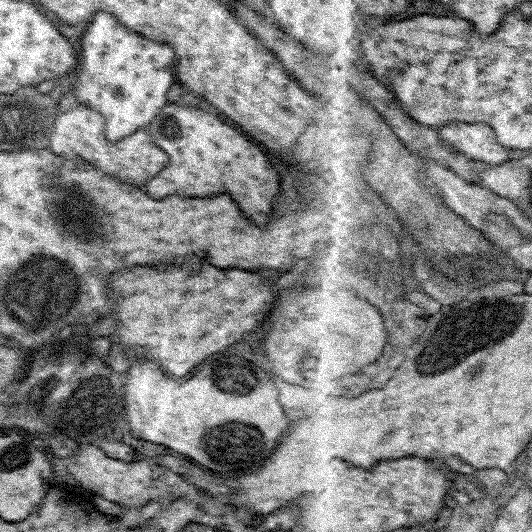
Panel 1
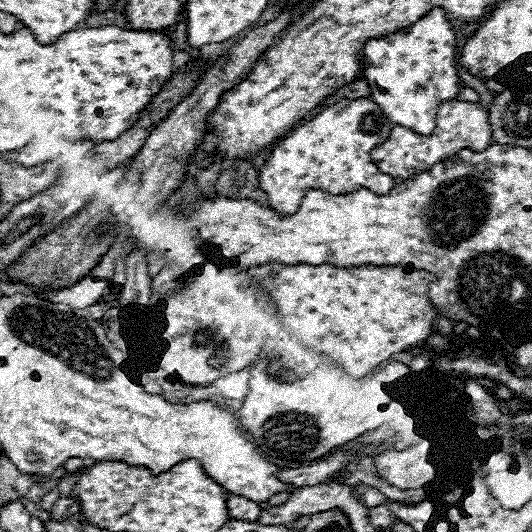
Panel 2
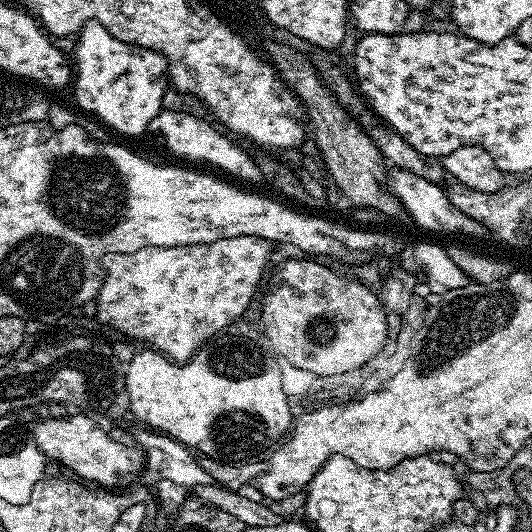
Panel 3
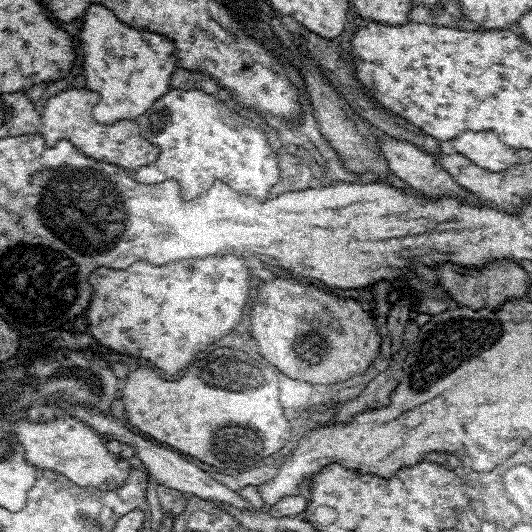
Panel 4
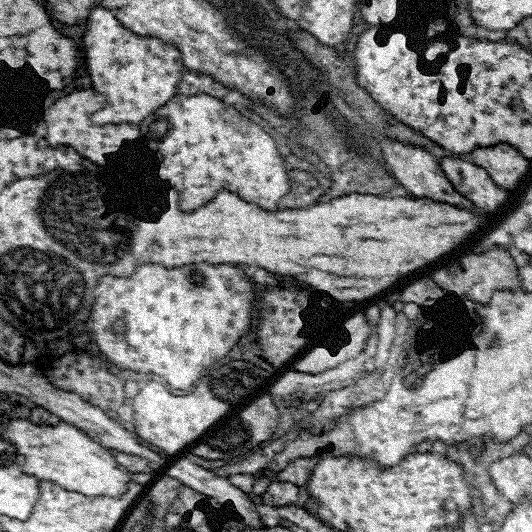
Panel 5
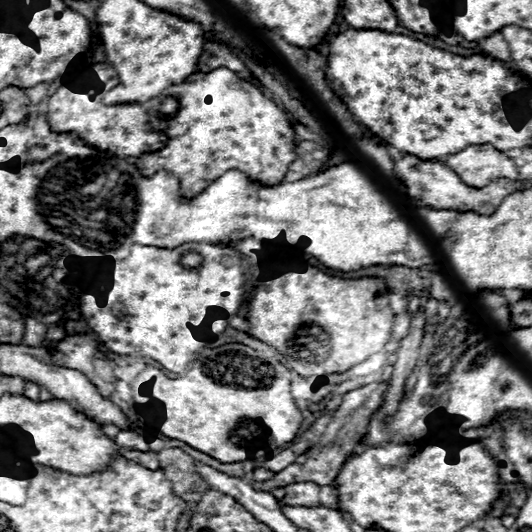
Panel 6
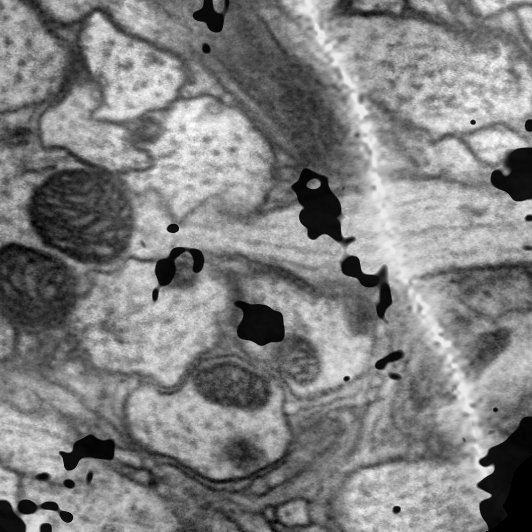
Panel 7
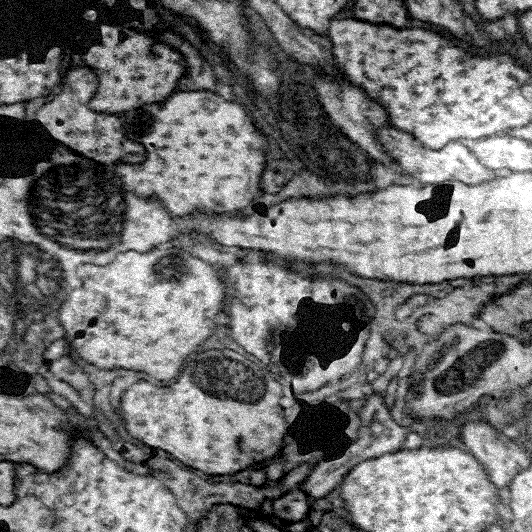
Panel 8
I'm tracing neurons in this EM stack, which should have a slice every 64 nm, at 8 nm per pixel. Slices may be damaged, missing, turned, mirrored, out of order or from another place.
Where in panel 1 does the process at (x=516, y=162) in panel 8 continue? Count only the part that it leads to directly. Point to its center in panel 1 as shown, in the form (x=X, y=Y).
(x=477, y=142)

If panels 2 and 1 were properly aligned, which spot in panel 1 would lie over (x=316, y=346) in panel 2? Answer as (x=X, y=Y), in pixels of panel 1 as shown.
(x=219, y=347)

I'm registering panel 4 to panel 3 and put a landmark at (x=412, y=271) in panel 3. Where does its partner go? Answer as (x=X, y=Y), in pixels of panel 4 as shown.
(x=405, y=292)

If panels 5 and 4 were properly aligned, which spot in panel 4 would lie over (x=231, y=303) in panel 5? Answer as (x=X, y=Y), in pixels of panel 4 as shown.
(x=220, y=291)

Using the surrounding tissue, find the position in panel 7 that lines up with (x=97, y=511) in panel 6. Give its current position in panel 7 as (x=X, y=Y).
(x=91, y=526)

